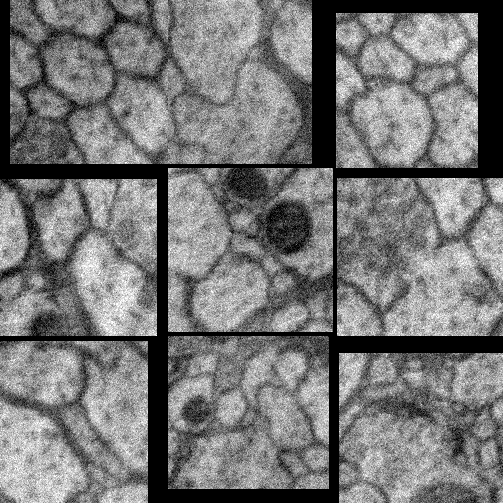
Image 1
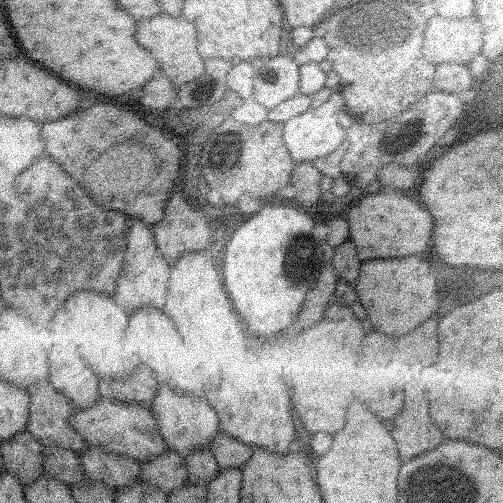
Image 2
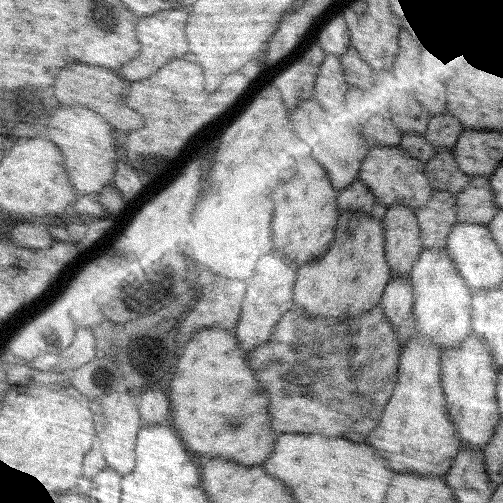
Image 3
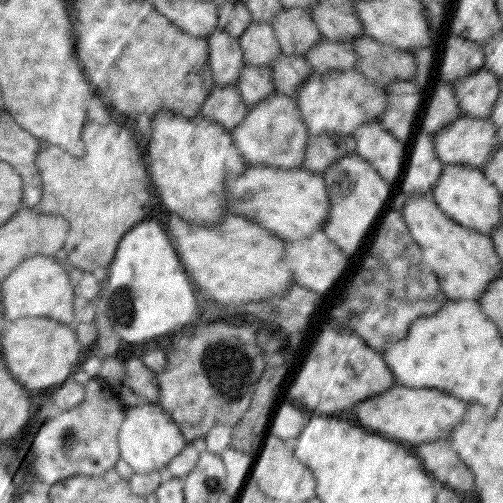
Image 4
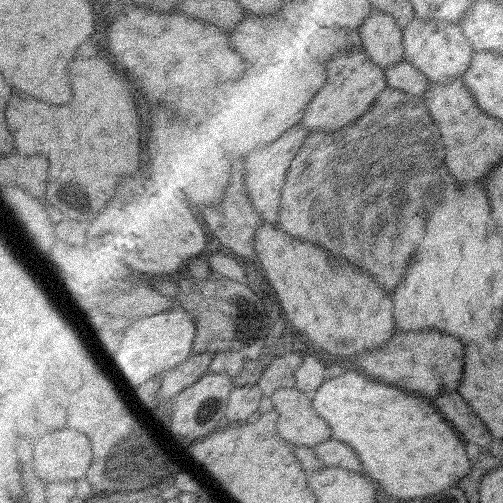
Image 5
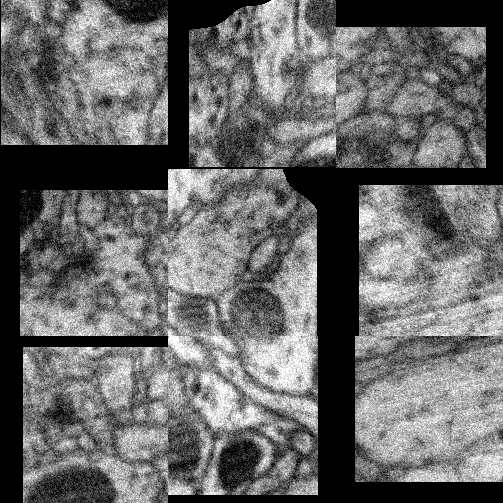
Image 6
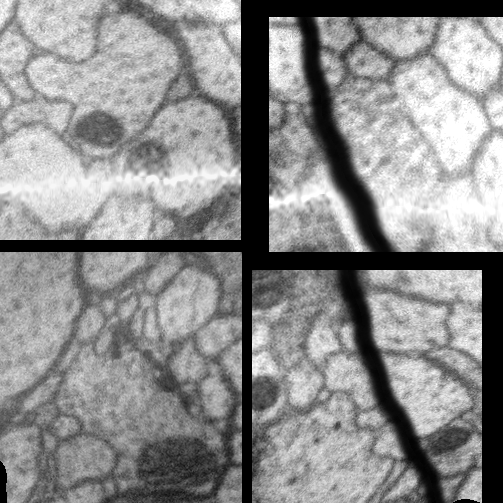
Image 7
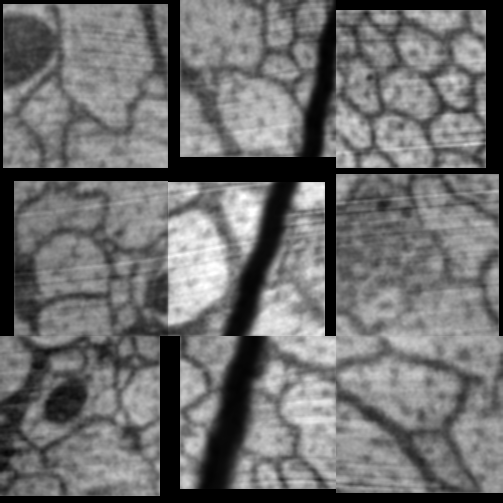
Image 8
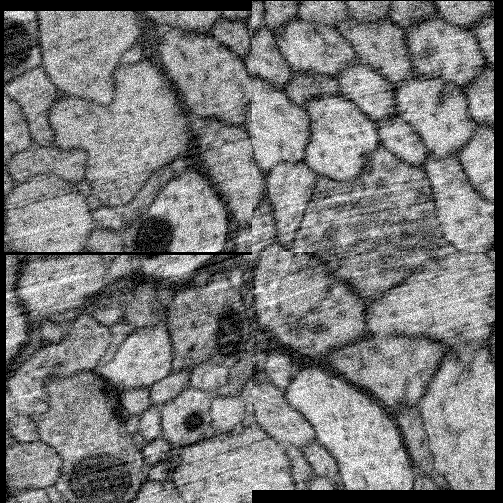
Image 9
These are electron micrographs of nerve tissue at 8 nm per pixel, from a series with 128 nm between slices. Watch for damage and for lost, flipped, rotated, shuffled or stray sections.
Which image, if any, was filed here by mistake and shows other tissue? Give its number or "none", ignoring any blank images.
6

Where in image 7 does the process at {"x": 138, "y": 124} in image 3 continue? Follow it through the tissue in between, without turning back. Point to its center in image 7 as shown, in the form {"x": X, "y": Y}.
{"x": 53, "y": 113}

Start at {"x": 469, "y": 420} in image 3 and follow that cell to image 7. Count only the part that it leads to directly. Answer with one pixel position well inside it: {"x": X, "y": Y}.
{"x": 475, "y": 60}

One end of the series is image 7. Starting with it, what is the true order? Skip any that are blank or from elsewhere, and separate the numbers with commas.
7, 1, 5, 9, 2, 8, 4, 3

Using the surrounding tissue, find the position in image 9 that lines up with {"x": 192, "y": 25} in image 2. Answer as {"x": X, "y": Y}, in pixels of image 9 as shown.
{"x": 273, "y": 444}

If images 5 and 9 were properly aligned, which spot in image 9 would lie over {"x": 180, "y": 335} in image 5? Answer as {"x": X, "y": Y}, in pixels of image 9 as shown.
{"x": 162, "y": 345}

